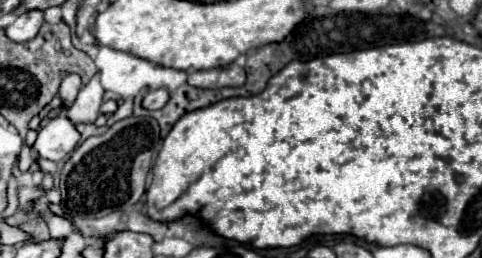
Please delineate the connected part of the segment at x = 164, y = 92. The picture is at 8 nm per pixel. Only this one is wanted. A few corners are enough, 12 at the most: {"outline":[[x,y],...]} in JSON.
{"outline":[[166,87],[148,91],[142,105],[146,109],[162,109],[170,99]]}

